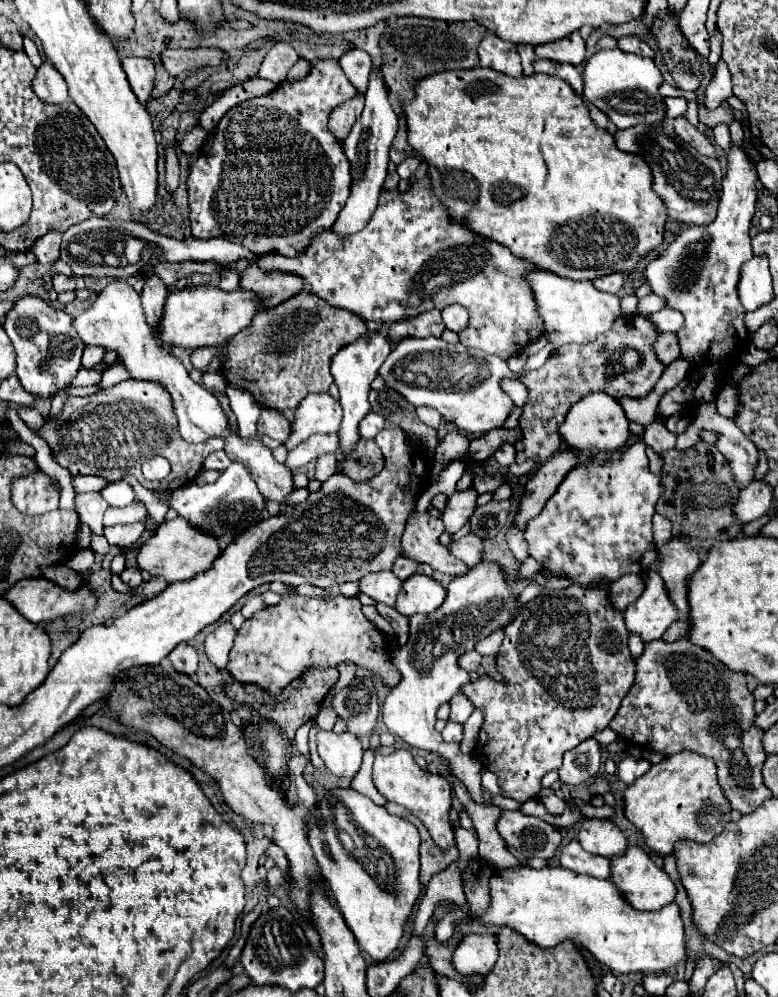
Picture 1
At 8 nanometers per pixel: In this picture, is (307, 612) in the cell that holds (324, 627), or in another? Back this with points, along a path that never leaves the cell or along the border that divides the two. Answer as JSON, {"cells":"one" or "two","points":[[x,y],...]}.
{"cells":"one","points":[[313,623]]}

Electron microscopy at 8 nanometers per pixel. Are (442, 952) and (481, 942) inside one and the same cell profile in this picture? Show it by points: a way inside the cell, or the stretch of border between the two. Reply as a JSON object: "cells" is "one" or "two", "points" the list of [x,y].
{"cells":"two","points":[[461,941],[454,953],[453,964],[467,978]]}

